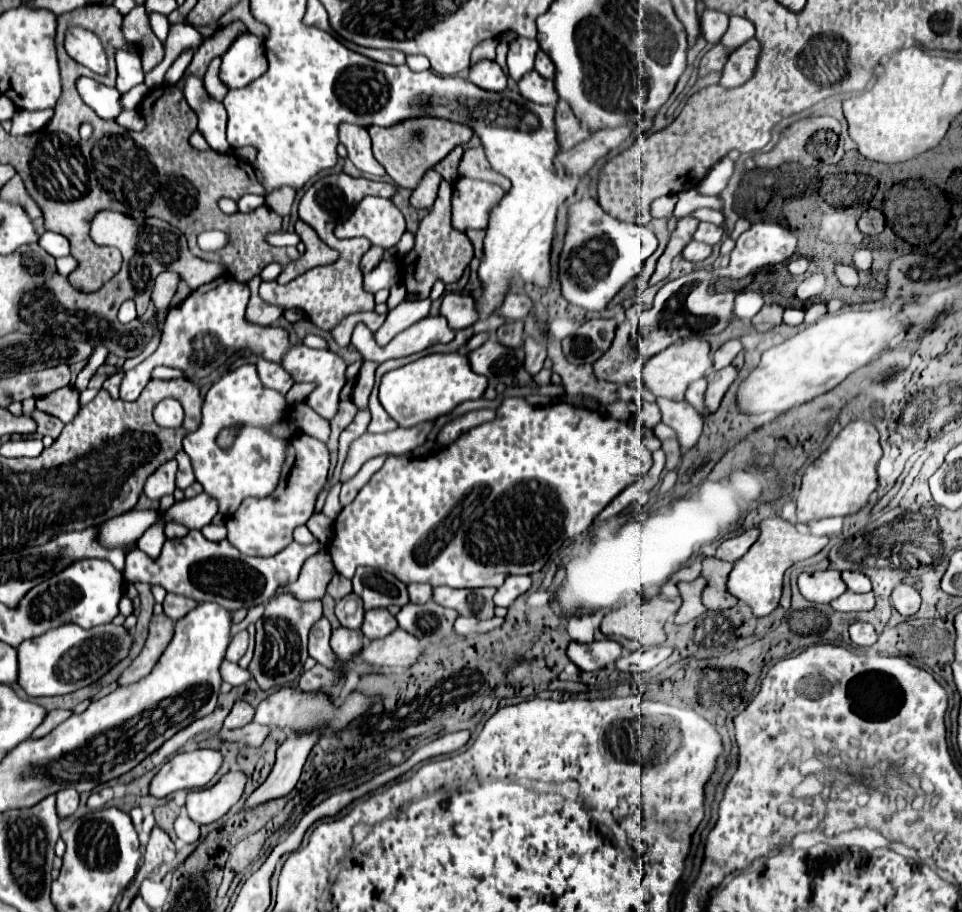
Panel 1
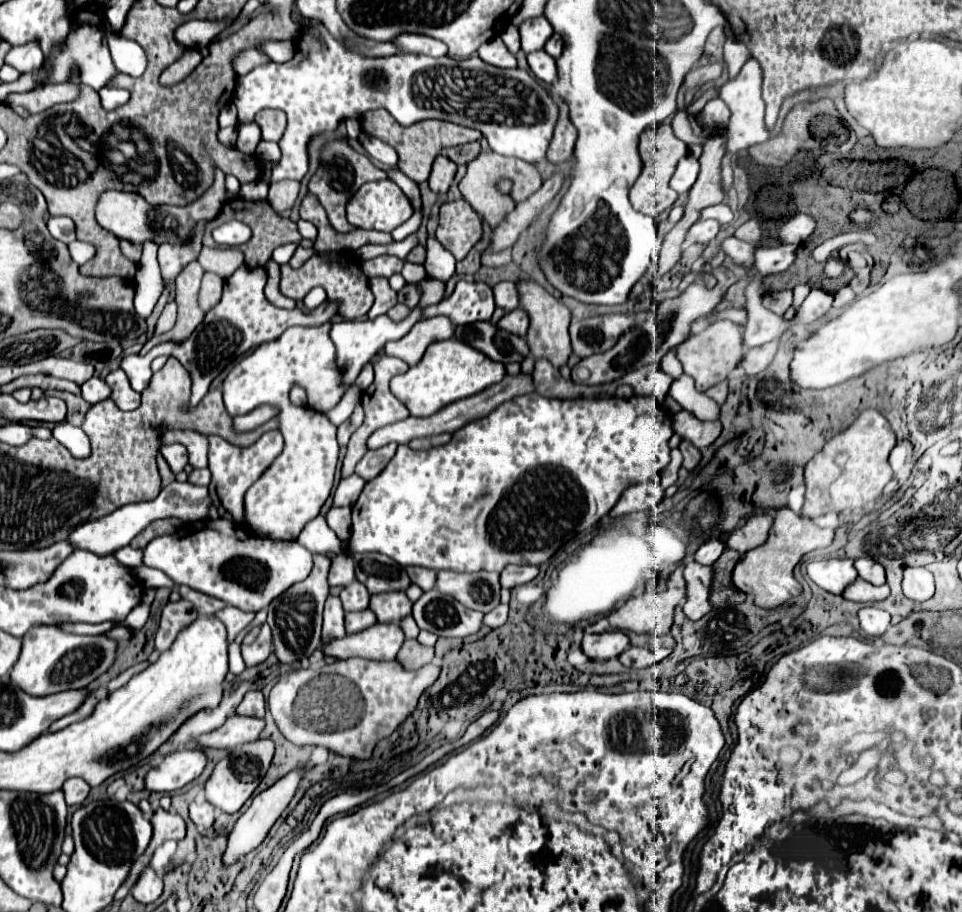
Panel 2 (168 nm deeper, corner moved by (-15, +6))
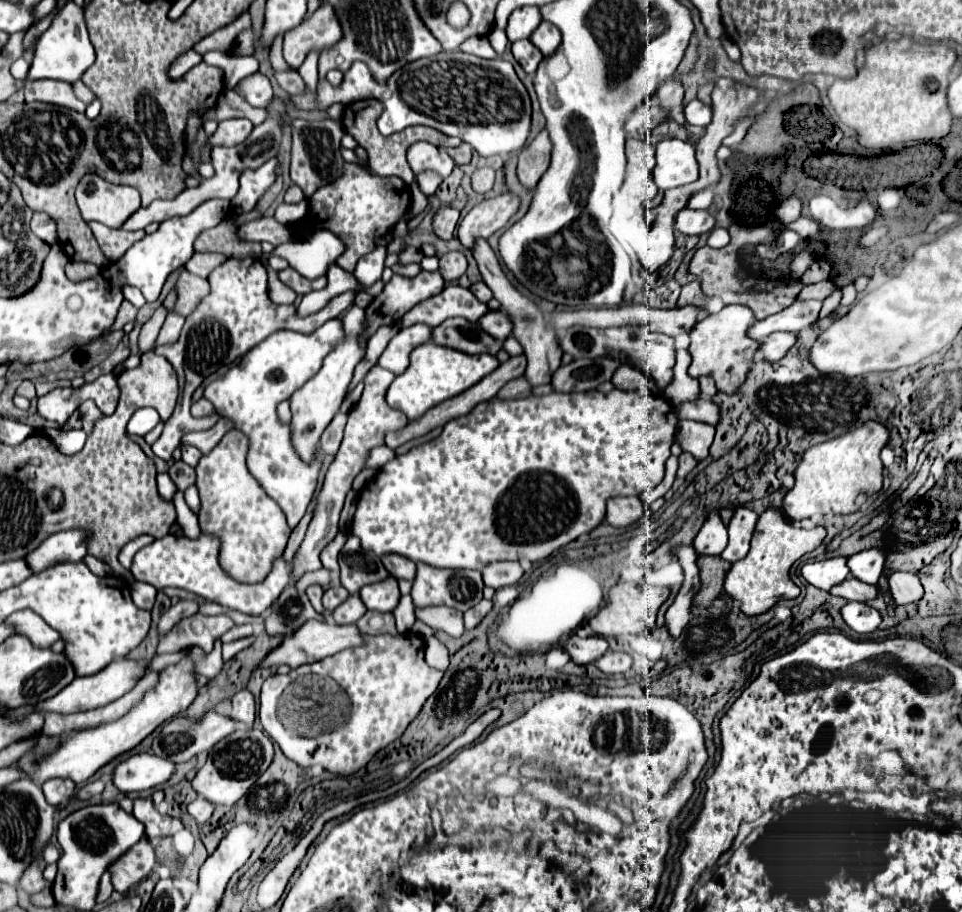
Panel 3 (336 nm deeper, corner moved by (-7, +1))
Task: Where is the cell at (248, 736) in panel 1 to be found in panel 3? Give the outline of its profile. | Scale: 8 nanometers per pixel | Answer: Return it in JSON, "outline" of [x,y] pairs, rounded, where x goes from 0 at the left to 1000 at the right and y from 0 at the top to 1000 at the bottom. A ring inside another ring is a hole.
{"outline":[[[223,780],[215,782],[215,788],[211,788],[211,793],[194,793],[194,788],[190,786],[182,786],[178,791],[174,791],[161,806],[159,806],[159,821],[157,826],[169,830],[169,832],[178,832],[180,837],[190,837],[196,834],[199,830],[203,830],[209,823],[217,823],[219,819],[223,819],[230,810],[238,808],[240,804],[244,804],[248,797],[246,791],[232,786]]]}

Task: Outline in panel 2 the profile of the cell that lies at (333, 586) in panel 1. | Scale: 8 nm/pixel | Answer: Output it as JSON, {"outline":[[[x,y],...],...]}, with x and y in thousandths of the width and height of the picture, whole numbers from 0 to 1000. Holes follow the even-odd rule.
{"outline":[[[354,607],[344,614],[340,636],[342,636],[342,643],[354,643],[354,645],[369,636],[369,618],[363,607]]]}

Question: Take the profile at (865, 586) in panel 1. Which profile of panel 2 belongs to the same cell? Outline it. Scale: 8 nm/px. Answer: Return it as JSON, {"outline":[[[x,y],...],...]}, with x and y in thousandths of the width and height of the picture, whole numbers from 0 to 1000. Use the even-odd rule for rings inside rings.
{"outline":[[[903,610],[891,612],[891,614],[889,614],[889,623],[891,623],[891,627],[893,627],[893,632],[895,632],[897,636],[901,636],[901,638],[905,638],[905,640],[910,640],[910,643],[920,640],[920,625],[918,625],[918,621],[916,621],[914,616],[910,616],[907,612],[903,612]]]}

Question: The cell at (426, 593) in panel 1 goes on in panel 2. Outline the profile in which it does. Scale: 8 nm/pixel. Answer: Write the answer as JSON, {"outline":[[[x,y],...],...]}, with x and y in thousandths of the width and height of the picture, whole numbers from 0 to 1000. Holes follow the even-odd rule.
{"outline":[[[425,621],[425,623],[421,623],[423,625],[423,629],[425,629],[425,634],[427,634],[427,638],[431,638],[433,643],[438,643],[440,647],[448,647],[448,645],[452,645],[452,625],[448,625],[448,623],[436,623],[436,621]]]}

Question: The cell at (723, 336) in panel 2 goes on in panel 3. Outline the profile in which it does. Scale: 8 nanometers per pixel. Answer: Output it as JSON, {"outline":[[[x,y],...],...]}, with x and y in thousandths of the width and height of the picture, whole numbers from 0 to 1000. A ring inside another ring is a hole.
{"outline":[[[752,337],[747,345],[737,345],[731,352],[727,352],[718,365],[716,365],[716,389],[718,400],[714,409],[720,416],[729,413],[741,413],[743,424],[752,431],[764,431],[766,424],[772,420],[779,400],[783,396],[783,389],[787,387],[789,374],[783,374],[777,370],[777,359],[783,354],[783,343],[779,337]]]}

